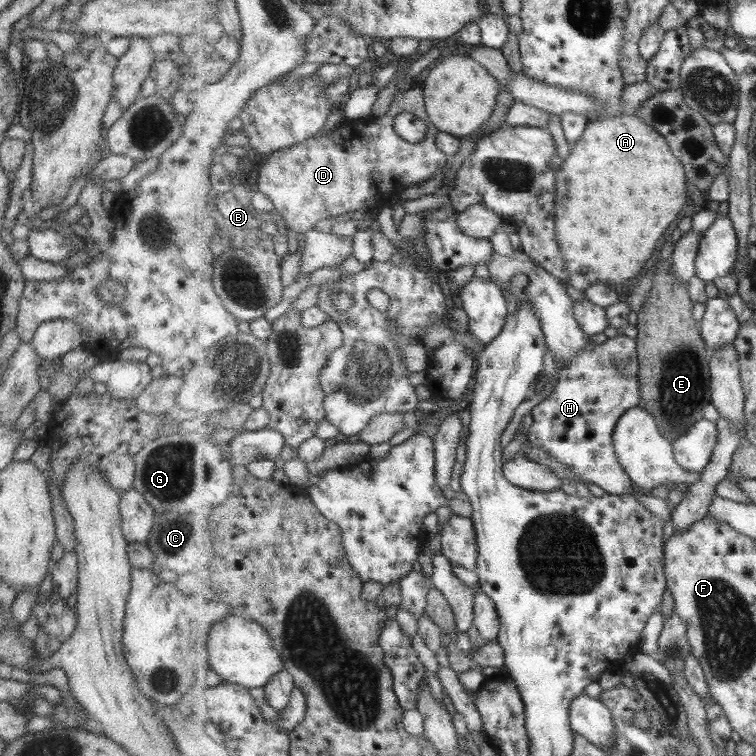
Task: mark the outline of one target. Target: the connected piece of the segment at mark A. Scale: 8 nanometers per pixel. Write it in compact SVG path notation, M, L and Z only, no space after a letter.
M623 112L619 116L589 121L581 138L574 146L571 146L568 157L562 163L562 169L557 172L559 200L557 200L557 210L555 211L556 239L562 248L562 255L566 259L566 267L570 276L569 283L575 289L583 292L597 283L603 283L610 287L625 286L629 280L639 276L643 272L643 268L647 266L647 262L651 260L651 256L655 254L655 248L657 248L659 240L663 238L665 230L679 216L679 212L683 210L683 206L687 202L687 197L689 198L686 174L682 161L674 155L666 137L657 128L653 128L645 120L641 120L636 114Z

